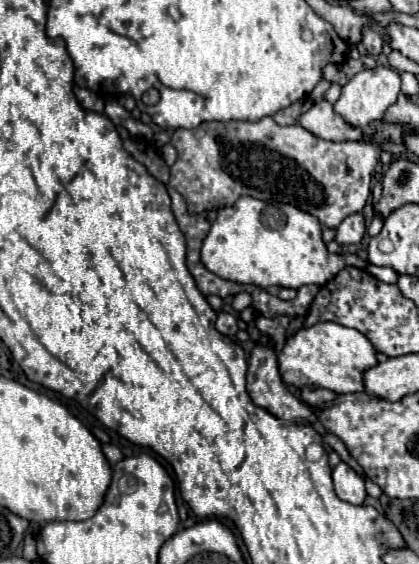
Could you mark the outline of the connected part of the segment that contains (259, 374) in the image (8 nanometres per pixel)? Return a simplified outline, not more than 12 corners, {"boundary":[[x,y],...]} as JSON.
{"boundary":[[256,346],[248,394],[284,422],[314,414],[282,382],[276,352]]}

